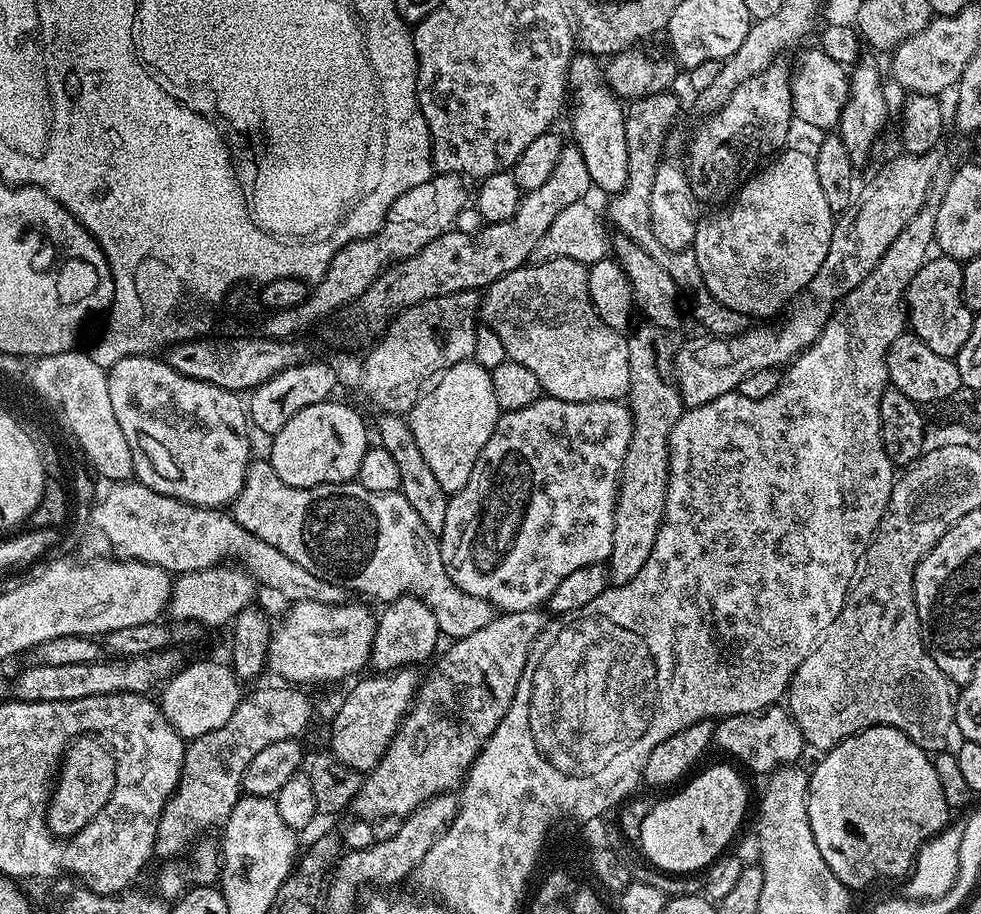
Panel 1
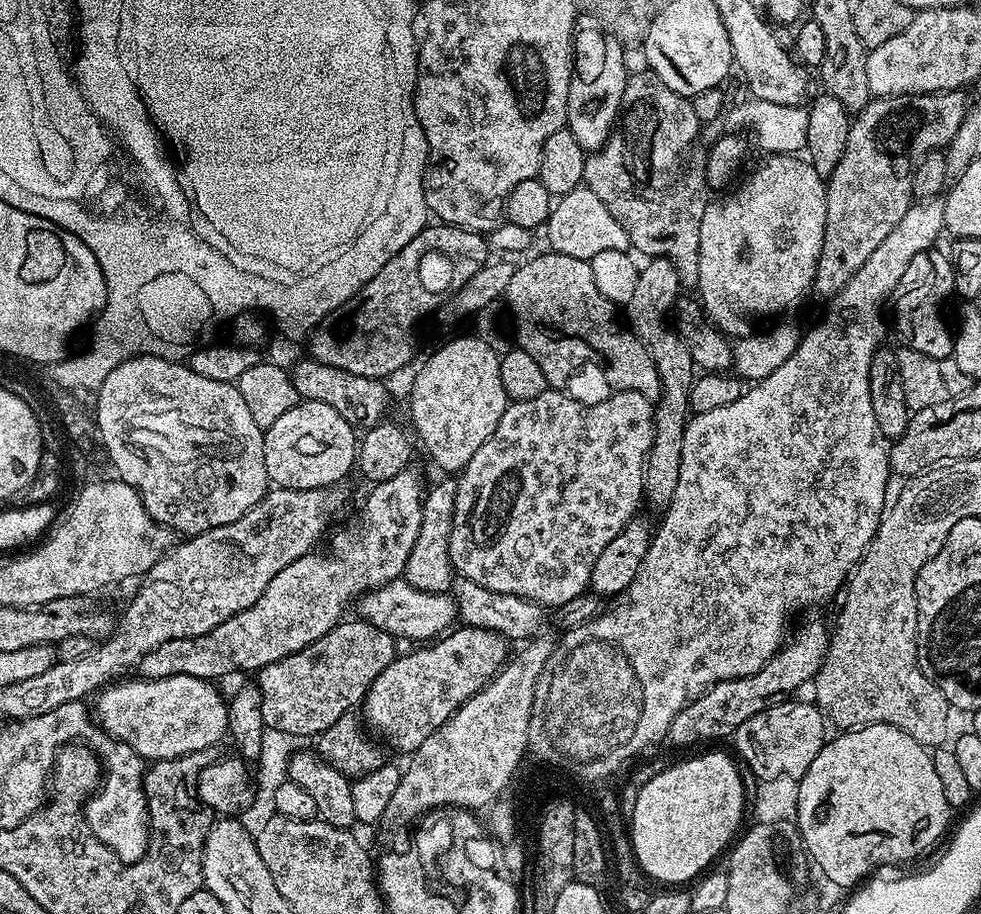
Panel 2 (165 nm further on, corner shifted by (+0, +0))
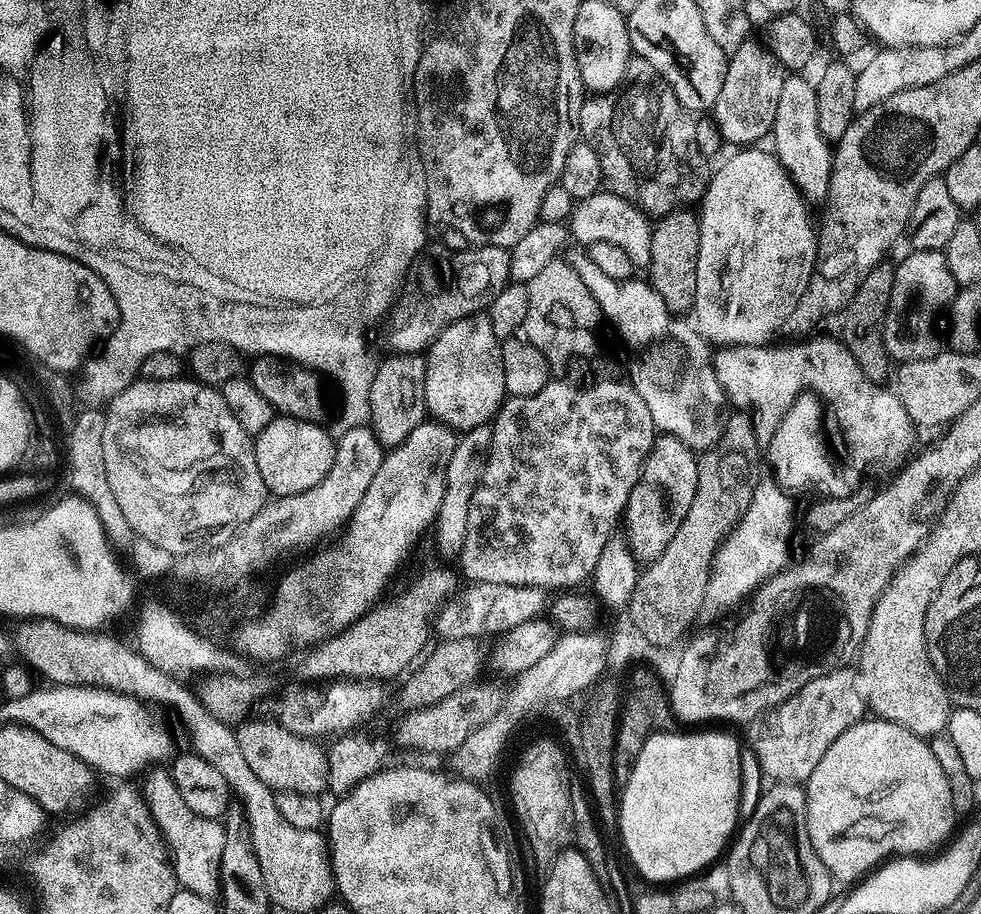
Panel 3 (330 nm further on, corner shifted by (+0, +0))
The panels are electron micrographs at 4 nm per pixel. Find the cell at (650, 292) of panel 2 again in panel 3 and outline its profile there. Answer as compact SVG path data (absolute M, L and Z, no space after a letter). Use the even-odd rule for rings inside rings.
M677 210L659 217L652 224L650 238L650 262L646 269L646 279L652 289L666 302L674 314L684 314L696 302L698 274L698 242L700 241L700 217L692 210Z

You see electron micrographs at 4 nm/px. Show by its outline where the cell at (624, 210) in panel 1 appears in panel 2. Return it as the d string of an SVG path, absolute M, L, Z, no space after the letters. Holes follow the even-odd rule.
M650 70L629 75L624 91L624 101L620 107L618 126L597 152L591 153L584 162L583 187L589 188L614 218L626 230L628 243L644 258L666 257L674 266L681 285L685 289L695 289L698 278L698 258L700 257L700 223L706 206L710 203L710 189L703 167L684 169L683 156L696 140L702 123L695 116L694 106L687 96L679 96L662 78Z

